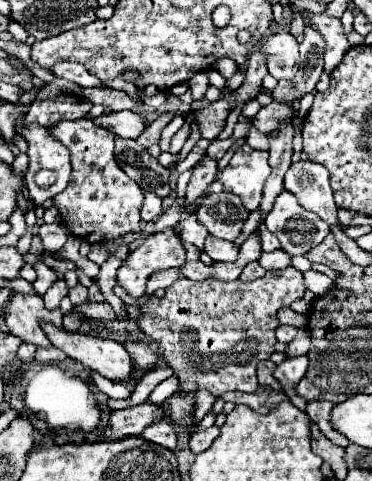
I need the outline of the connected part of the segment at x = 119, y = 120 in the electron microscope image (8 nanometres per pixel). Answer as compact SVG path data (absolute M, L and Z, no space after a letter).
M130 110L98 116L98 118L94 118L94 122L102 128L108 128L112 134L116 134L120 138L132 138L132 140L136 140L148 126L140 114L130 112Z

